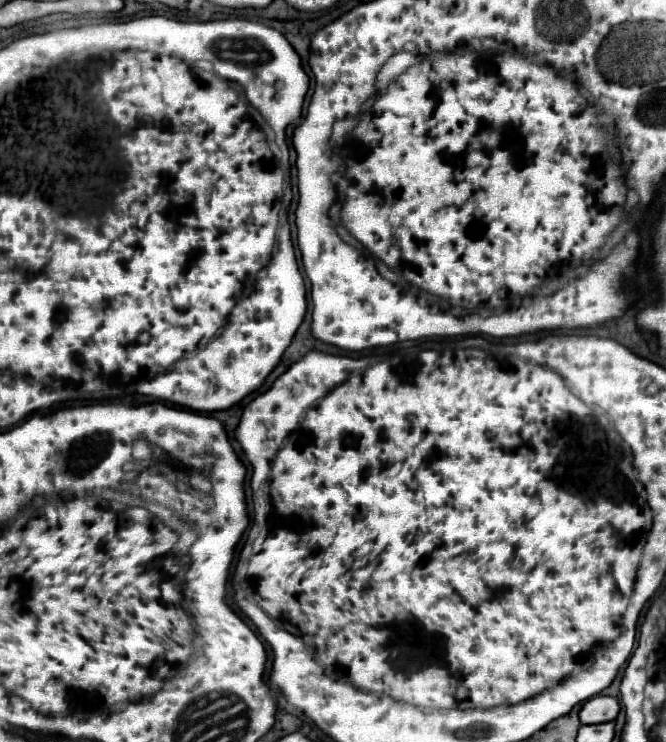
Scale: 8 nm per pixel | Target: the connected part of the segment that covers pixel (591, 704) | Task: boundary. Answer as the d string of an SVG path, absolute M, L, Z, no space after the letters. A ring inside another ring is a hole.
M593 696L579 710L581 724L601 724L611 722L619 714L619 702L611 696Z

